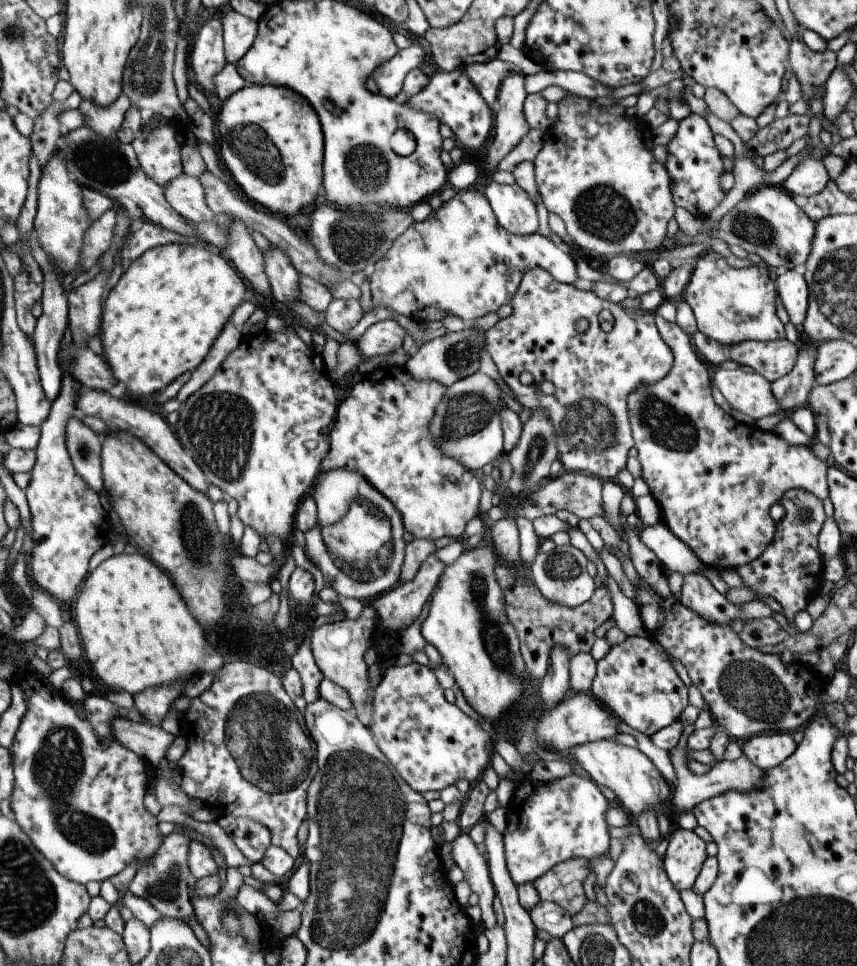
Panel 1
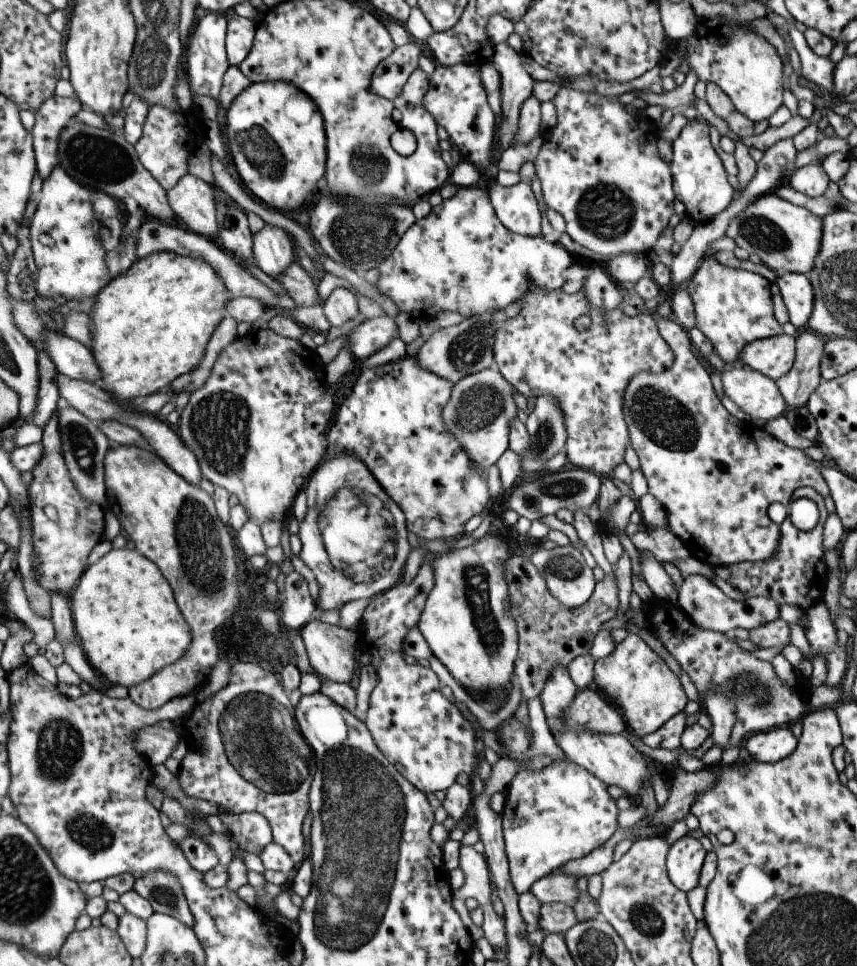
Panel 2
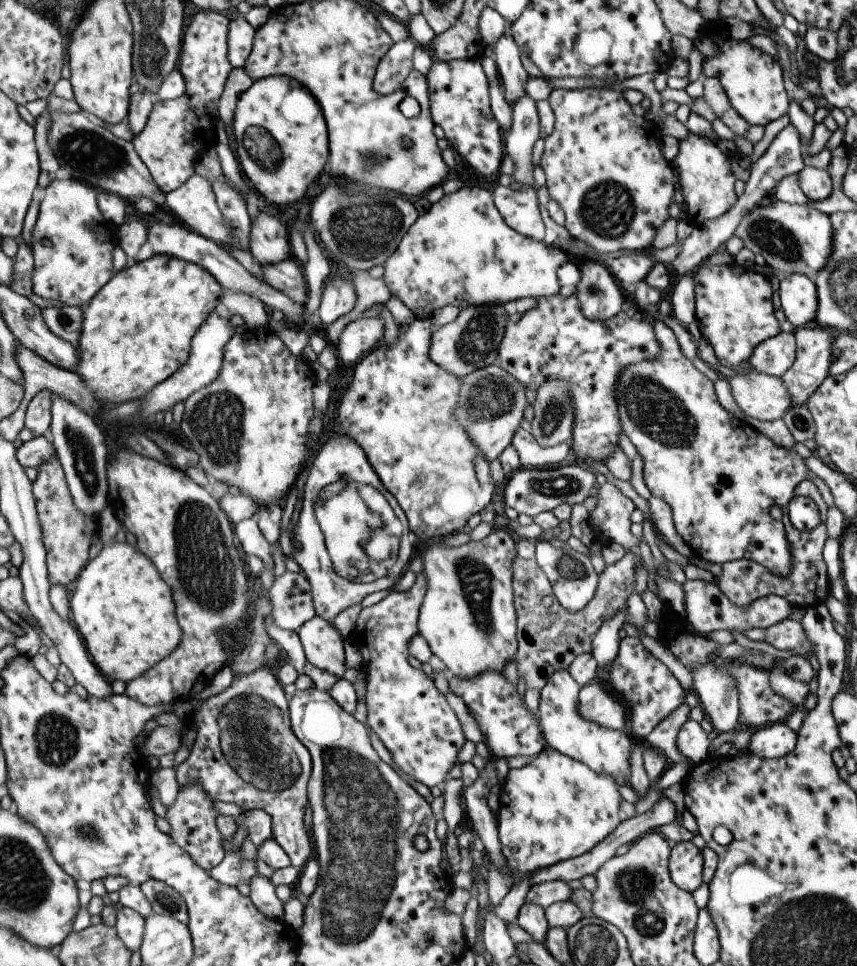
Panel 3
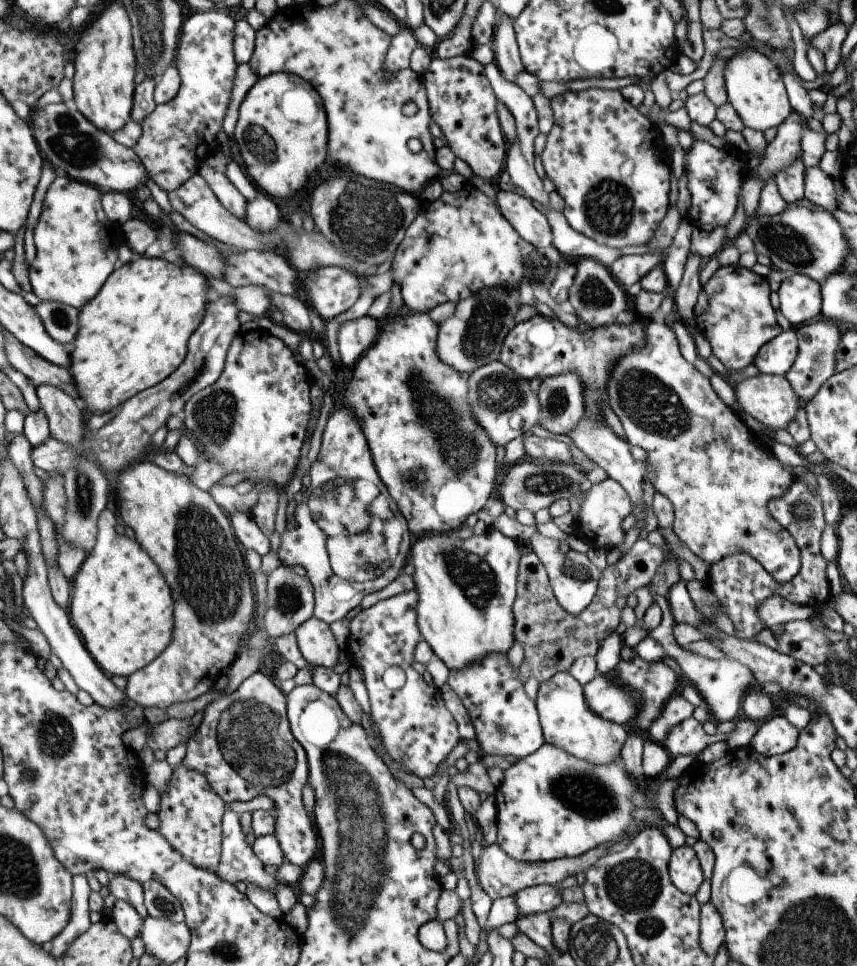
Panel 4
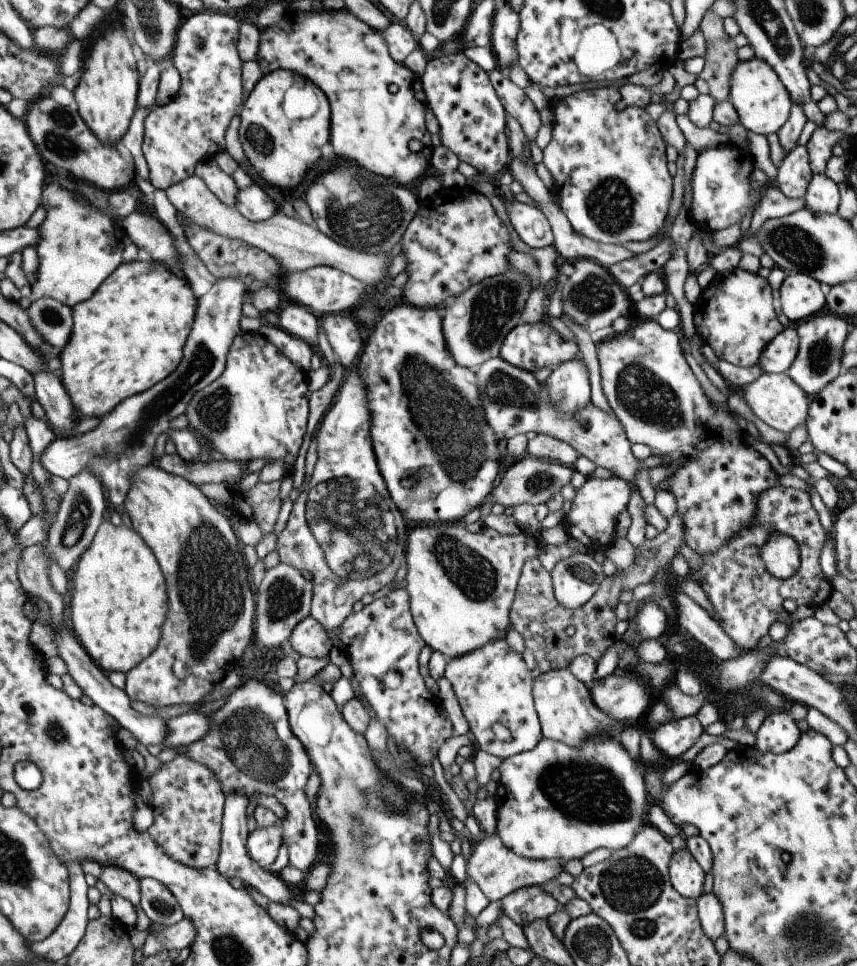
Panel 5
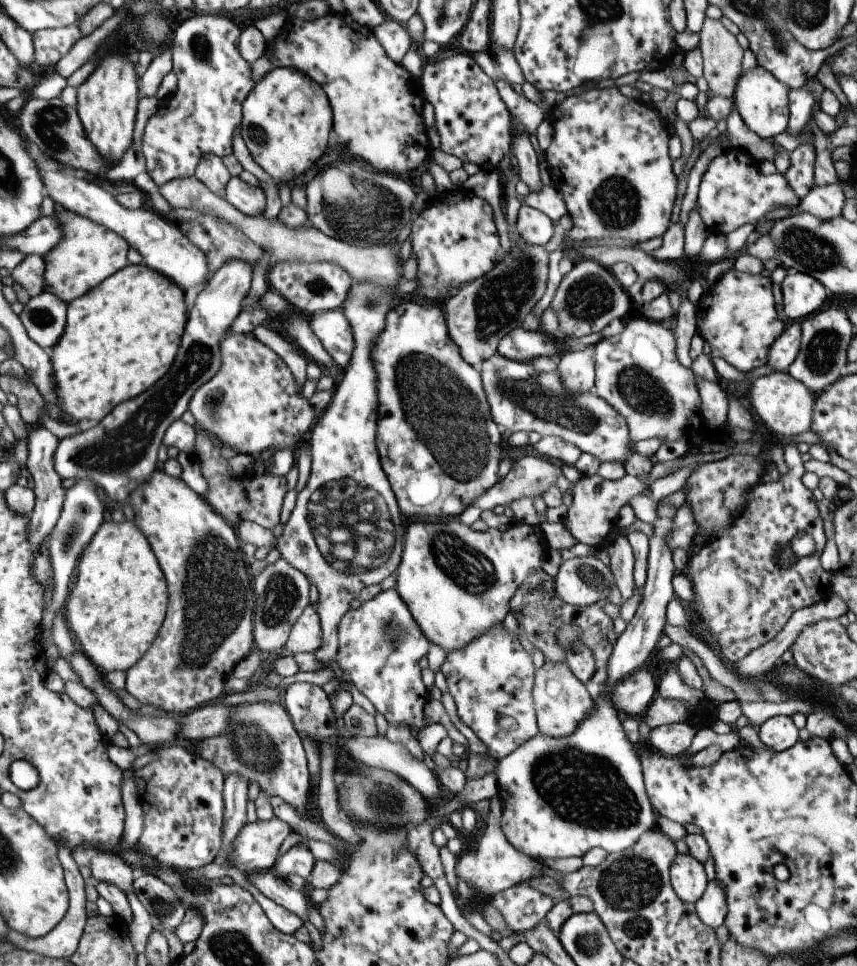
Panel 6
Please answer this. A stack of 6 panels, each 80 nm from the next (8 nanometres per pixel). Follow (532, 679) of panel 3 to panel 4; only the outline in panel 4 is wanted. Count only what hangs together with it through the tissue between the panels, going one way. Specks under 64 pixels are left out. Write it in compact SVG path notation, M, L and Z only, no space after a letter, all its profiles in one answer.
M646 539L635 540L618 562L601 571L598 586L591 602L577 616L569 616L559 607L548 584L543 565L534 553L522 556L518 564L516 596L511 608L513 614L513 638L523 648L523 662L529 666L529 674L539 684L547 682L553 674L569 671L570 665L580 657L597 654L599 642L620 624L619 614L625 606L625 598L652 580L656 568L665 560L665 545L651 545Z

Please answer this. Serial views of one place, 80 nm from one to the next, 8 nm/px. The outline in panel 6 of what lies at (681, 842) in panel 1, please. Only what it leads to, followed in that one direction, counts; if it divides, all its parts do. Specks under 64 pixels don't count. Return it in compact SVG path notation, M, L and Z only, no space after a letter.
M676 854L668 876L673 892L682 902L695 903L706 890L703 865L689 854Z

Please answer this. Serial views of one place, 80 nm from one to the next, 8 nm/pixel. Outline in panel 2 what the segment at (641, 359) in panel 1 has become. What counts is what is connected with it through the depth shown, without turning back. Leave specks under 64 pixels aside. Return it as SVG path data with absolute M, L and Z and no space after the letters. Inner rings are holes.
M531 285L523 291L518 303L518 315L497 324L492 344L493 366L525 398L535 400L537 397L551 397L555 401L561 411L566 432L562 451L573 466L599 477L610 476L612 470L623 463L625 446L630 444L622 413L623 393L629 379L638 372L655 374L667 370L673 362L671 349L658 333L657 317L645 312L628 316L619 306L604 316L603 310L590 309L582 290L567 294L561 287L549 290ZM581 314L589 316L590 324L587 329L577 332L573 327L573 320Z

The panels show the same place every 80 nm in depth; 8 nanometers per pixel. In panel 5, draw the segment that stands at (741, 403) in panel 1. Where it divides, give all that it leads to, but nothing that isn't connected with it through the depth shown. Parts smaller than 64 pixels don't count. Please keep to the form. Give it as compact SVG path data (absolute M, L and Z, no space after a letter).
M762 373L757 380L743 386L742 390L741 396L745 399L745 404L766 426L786 435L795 426L805 426L810 397L785 373Z

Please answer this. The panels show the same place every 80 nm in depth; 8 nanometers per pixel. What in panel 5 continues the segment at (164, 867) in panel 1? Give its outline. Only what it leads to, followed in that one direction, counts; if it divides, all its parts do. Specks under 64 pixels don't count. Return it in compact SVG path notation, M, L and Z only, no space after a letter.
M141 878L141 903L152 923L163 926L179 924L186 917L177 898L164 883L153 878Z

